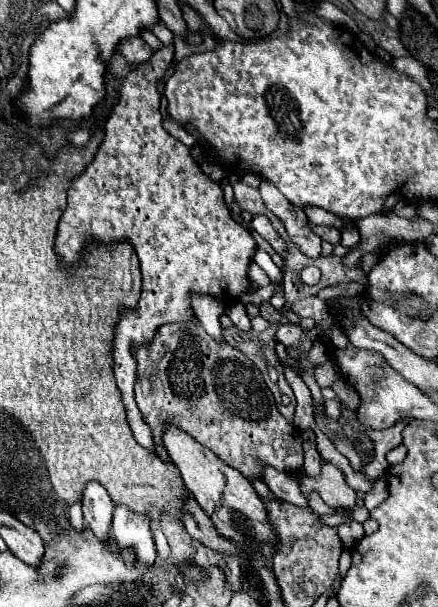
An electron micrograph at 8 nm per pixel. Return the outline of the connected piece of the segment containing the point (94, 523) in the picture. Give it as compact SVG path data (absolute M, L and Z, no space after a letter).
M89 482L85 496L83 496L83 518L87 530L95 534L97 540L107 542L111 532L111 518L113 518L113 502L97 482Z

